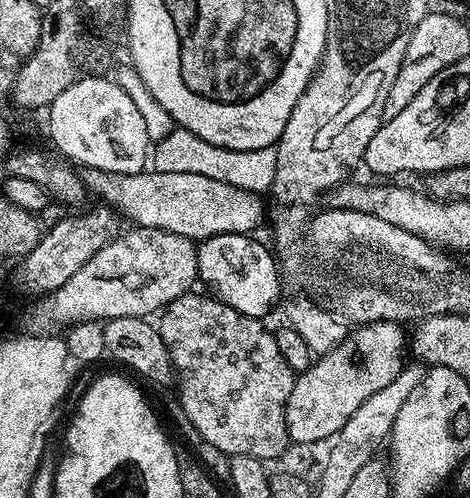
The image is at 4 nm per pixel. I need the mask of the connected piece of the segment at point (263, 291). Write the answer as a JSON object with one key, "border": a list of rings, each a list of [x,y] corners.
{"border":[[[226,233],[205,238],[197,245],[197,268],[201,283],[210,287],[209,291],[215,297],[251,318],[265,319],[265,315],[275,306],[280,296],[280,278],[273,256],[264,245],[252,241],[249,235]]]}

